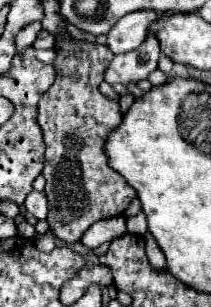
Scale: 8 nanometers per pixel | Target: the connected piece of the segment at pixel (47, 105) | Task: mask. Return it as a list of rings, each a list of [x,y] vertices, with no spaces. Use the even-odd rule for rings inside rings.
[[[65,30],[55,34],[55,50],[57,58],[53,62],[53,68],[57,70],[57,78],[53,86],[39,100],[37,122],[41,126],[45,142],[45,164],[41,174],[45,176],[47,182],[45,196],[49,202],[49,216],[47,216],[49,230],[55,234],[55,238],[69,244],[69,242],[79,242],[83,232],[97,220],[121,216],[129,206],[129,202],[135,198],[135,190],[125,182],[123,176],[119,176],[109,168],[105,156],[105,136],[115,126],[119,126],[123,118],[117,100],[111,100],[99,92],[99,82],[103,80],[105,68],[113,58],[113,52],[105,44],[73,40],[65,34]]]

